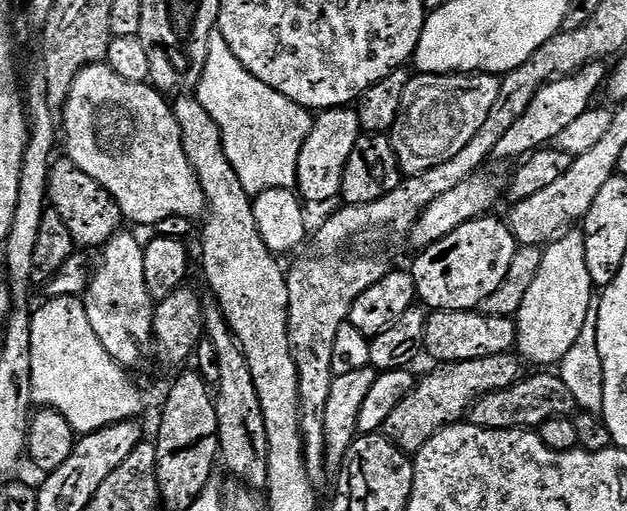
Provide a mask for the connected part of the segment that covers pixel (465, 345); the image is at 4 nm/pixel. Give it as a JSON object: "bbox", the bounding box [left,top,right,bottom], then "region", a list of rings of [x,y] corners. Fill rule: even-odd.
{"bbox":[425,310,517,363],"region":[[[434,310],[425,320],[426,355],[434,358],[434,363],[462,362],[463,360],[479,360],[487,356],[508,354],[517,343],[517,324],[513,318],[503,316],[487,316],[477,310]]]}

